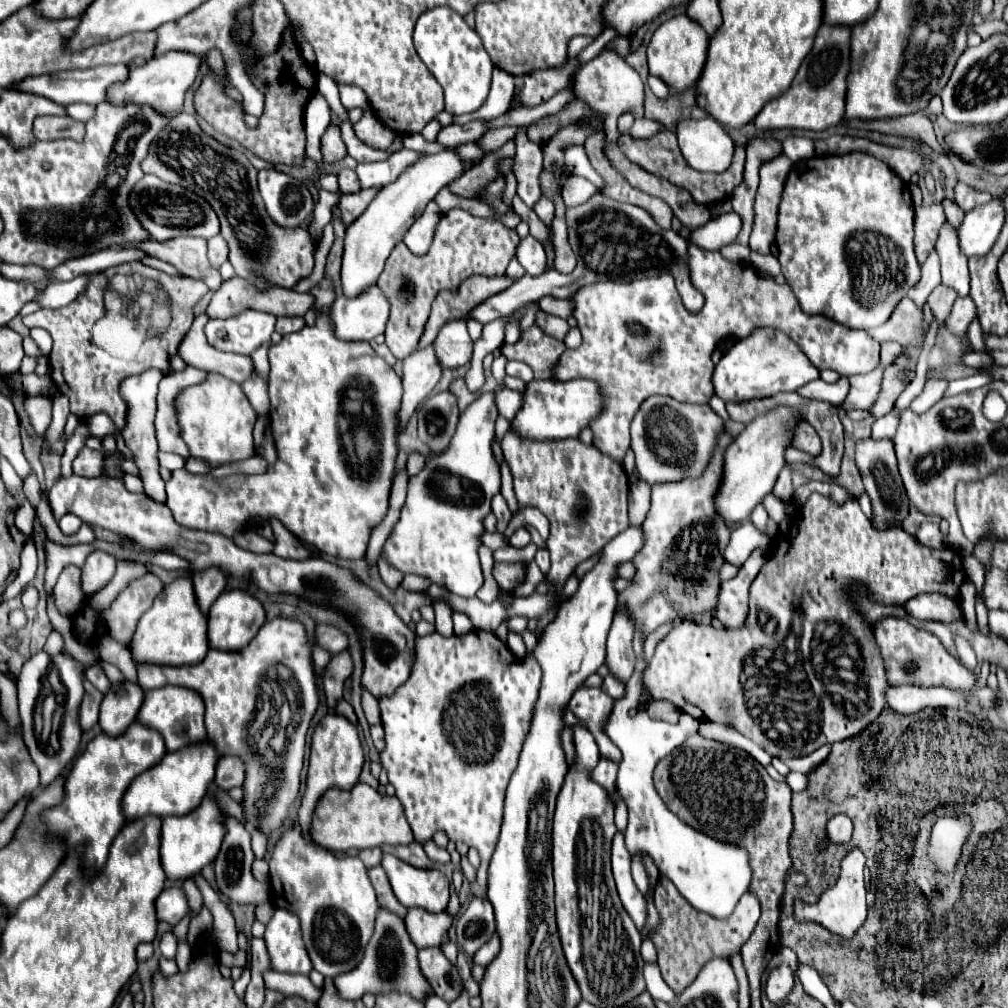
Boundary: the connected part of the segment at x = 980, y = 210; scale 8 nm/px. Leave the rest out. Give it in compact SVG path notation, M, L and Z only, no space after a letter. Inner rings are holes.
M997 199L975 207L965 215L963 223L957 229L957 239L959 249L967 259L983 257L993 247L1003 225L1003 215L1003 207Z

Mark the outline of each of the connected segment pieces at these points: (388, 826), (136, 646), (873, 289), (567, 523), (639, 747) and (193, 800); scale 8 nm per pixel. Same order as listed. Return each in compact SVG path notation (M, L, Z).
M357 783L347 791L329 789L317 803L311 837L317 845L331 851L367 849L381 845L409 845L413 841L413 833L407 825L401 801L397 797L381 795L377 789L365 783Z
M179 577L171 585L165 585L163 593L155 597L151 609L139 619L131 637L131 659L137 665L195 665L207 655L207 651L207 617L201 615L197 607L191 579Z
M815 155L793 163L779 205L777 259L801 309L805 313L821 313L853 329L883 325L907 289L921 277L913 253L913 217L915 211L907 183L873 155Z
M507 433L501 441L503 455L513 473L513 485L517 501L529 501L537 509L545 513L551 521L551 535L547 539L547 549L551 553L551 569L547 579L551 583L551 591L559 591L573 569L605 547L615 535L627 529L627 475L625 469L611 461L605 453L599 453L595 445L585 445L575 437L559 439L559 441L531 441L519 439L515 433Z
M639 635L633 637L637 667L633 677L627 681L627 695L615 703L613 713L605 725L607 735L623 753L623 761L619 765L619 775L617 775L617 791L623 795L629 809L625 845L631 851L631 856L635 853L649 855L657 865L659 873L667 877L695 909L723 919L731 915L739 897L749 887L751 867L747 861L747 853L741 847L713 841L711 837L679 821L679 817L675 817L675 813L667 809L663 799L655 791L653 785L655 765L663 757L667 757L677 745L681 745L691 733L695 733L699 721L687 713L681 713L679 721L671 725L667 721L651 719L645 709L639 709L635 717L629 717L629 697L639 697L639 687L641 687L639 679L641 679L641 671L645 669L641 647L643 647L643 639L639 639Z
M211 741L183 747L175 753L167 753L155 767L143 771L135 777L121 799L121 811L125 821L135 821L147 815L153 817L167 817L167 815L187 815L197 809L207 795L207 785L215 777L215 763L219 755L213 749Z

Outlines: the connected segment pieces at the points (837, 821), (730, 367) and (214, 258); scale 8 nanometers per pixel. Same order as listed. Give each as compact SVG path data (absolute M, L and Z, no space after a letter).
M846 815L832 817L827 823L827 835L832 842L848 842L853 833L853 823Z
M757 329L745 339L739 339L715 365L713 387L723 401L751 401L773 397L783 391L797 391L809 381L819 379L819 369L807 359L795 341L773 329Z
M215 235L215 237L211 237L211 239L207 241L207 247L209 247L207 257L209 257L211 265L213 265L215 269L219 269L219 267L227 261L227 241L223 241L221 235Z

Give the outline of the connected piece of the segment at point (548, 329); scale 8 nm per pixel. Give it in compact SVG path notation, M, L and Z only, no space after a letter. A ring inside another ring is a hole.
M541 309L535 313L535 325L539 325L539 329L543 329L543 333L547 333L559 341L563 341L565 333L569 331L569 325L565 319L561 319L557 315L549 315Z

